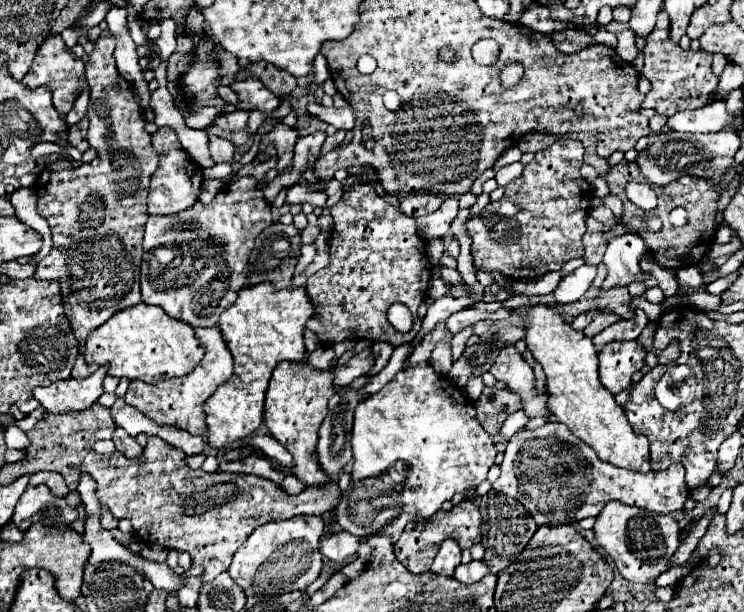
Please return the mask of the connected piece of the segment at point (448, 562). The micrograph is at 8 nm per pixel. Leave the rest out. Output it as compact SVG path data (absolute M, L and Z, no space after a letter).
M447 538L441 542L439 552L431 564L431 570L437 574L445 574L445 576L453 576L455 566L461 562L461 548L457 544L455 538Z

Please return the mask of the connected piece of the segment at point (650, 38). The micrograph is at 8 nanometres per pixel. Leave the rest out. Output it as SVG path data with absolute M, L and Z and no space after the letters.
M661 10L657 14L655 28L645 36L645 66L641 74L651 82L651 90L643 100L643 108L655 108L663 116L673 116L675 112L687 108L701 108L711 104L719 78L711 72L711 54L705 50L683 50L669 40L669 16Z

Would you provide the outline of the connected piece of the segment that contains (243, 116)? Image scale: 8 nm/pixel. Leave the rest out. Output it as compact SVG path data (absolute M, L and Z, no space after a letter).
M245 110L227 112L225 116L221 116L221 118L217 120L217 126L219 126L221 130L229 130L229 132L245 130L245 126L247 126L247 118L249 118L249 112L245 112Z

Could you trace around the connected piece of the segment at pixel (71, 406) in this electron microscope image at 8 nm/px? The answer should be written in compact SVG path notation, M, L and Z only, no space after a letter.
M99 366L89 378L67 378L53 382L49 386L39 386L33 390L33 398L51 414L69 412L69 410L87 410L103 394L103 378L107 368Z

